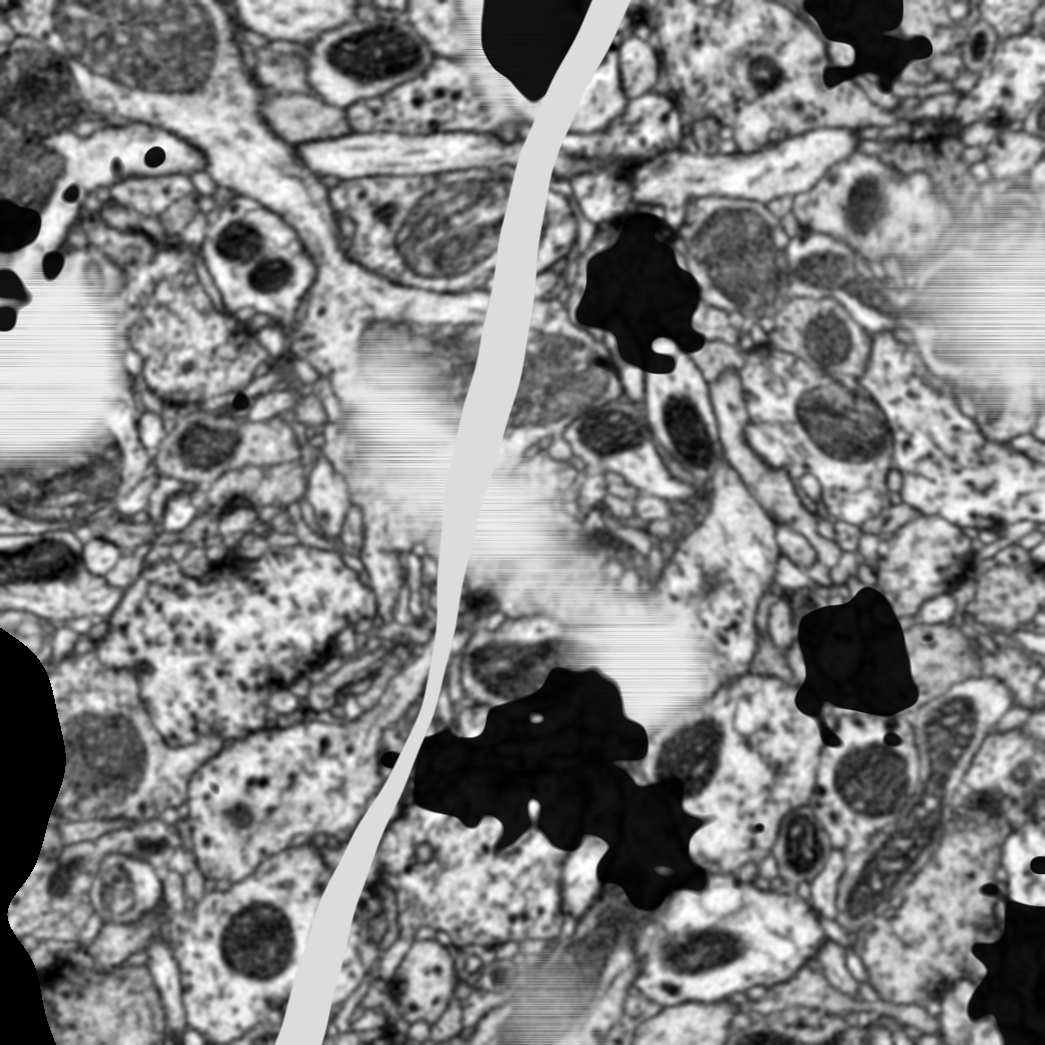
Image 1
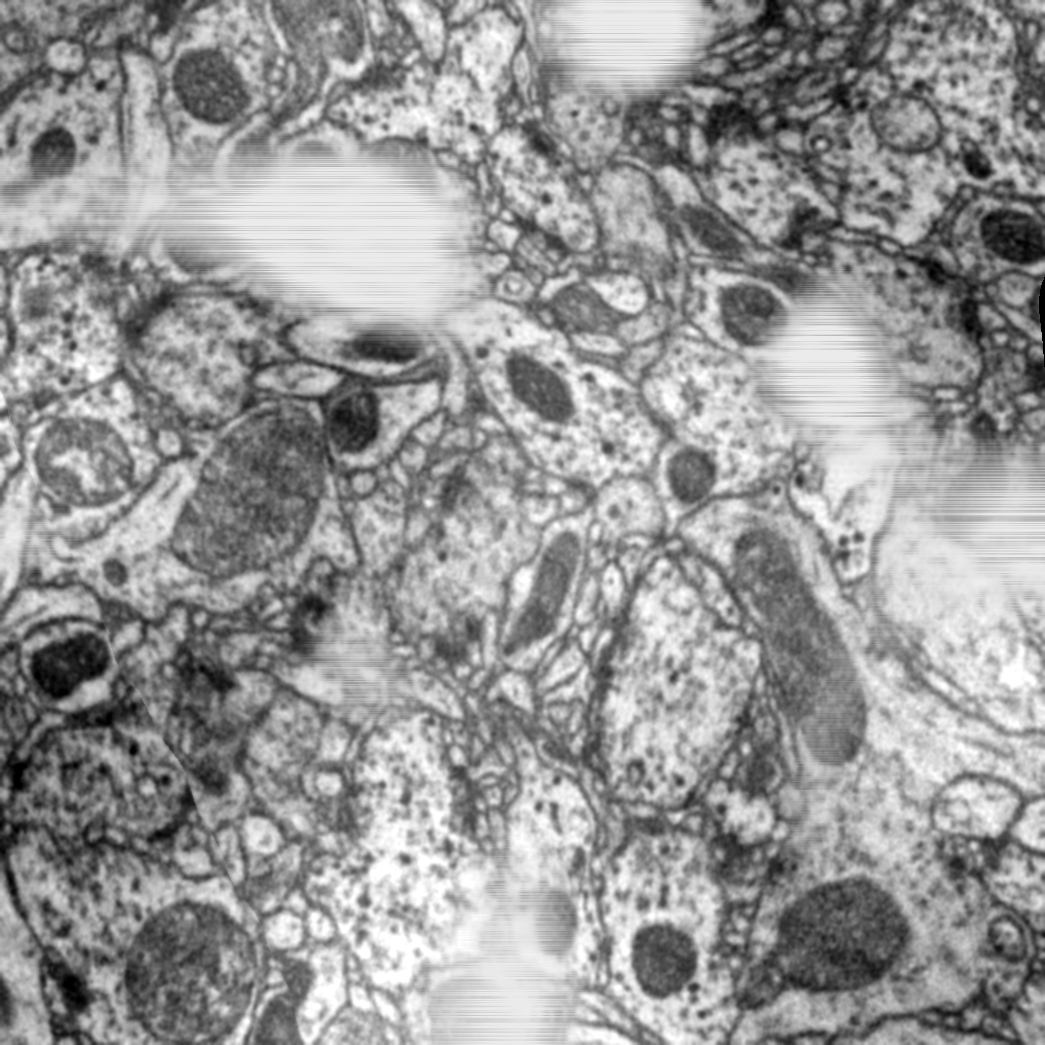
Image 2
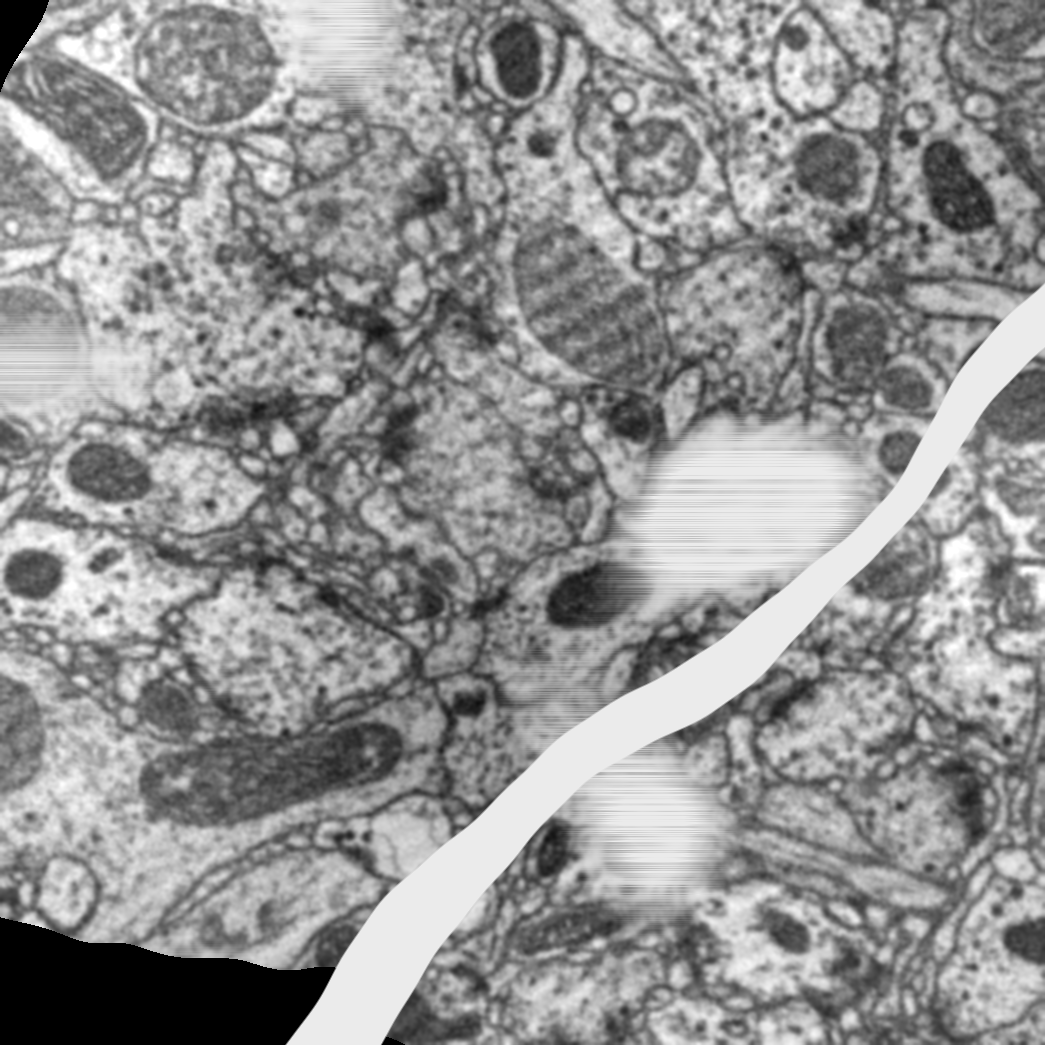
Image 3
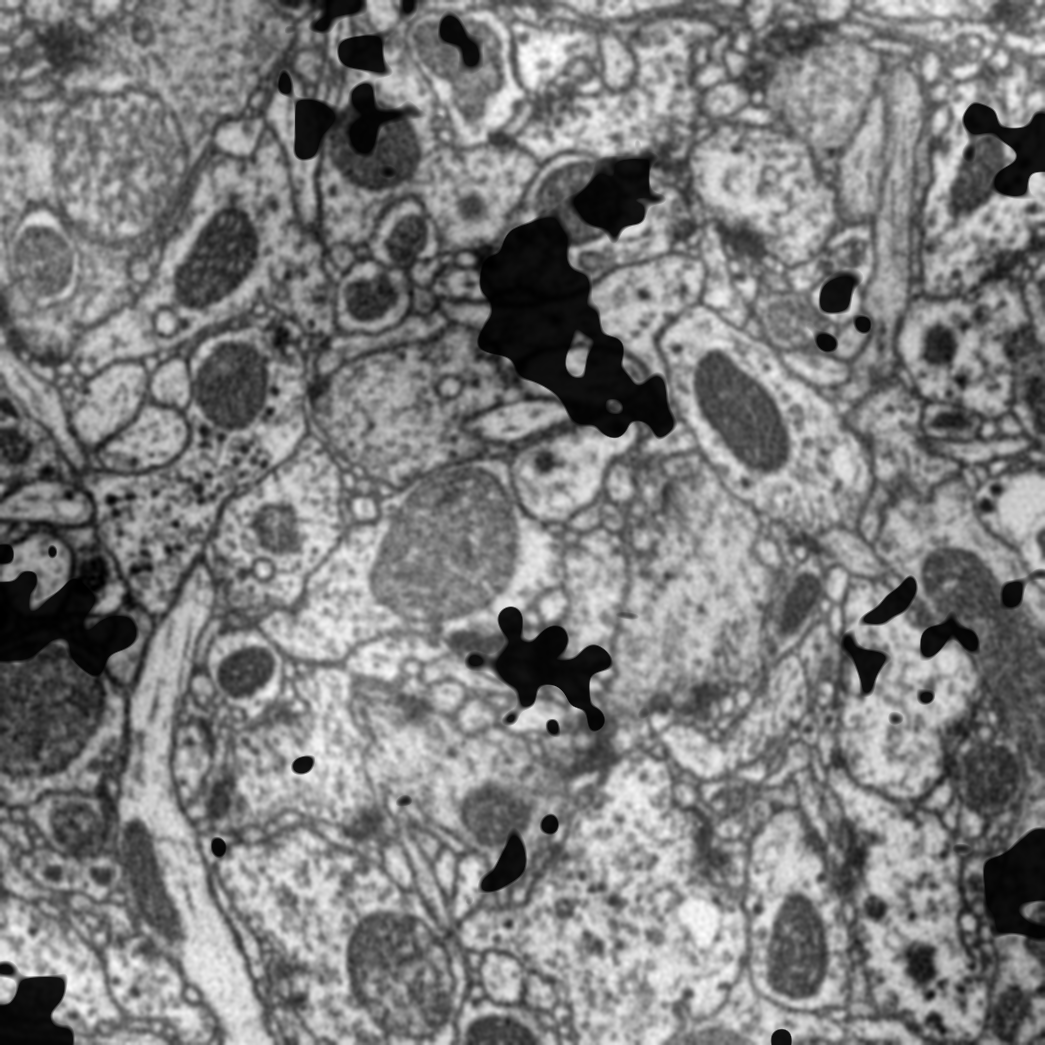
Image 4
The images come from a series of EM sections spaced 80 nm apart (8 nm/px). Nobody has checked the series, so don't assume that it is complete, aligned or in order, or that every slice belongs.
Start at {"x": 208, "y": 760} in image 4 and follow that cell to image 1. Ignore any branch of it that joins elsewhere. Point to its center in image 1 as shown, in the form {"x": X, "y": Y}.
{"x": 148, "y": 198}

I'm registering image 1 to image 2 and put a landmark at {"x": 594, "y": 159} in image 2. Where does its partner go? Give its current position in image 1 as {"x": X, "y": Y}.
{"x": 977, "y": 620}

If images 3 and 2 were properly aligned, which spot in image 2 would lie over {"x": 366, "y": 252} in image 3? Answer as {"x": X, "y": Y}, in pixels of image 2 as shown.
{"x": 298, "y": 728}

